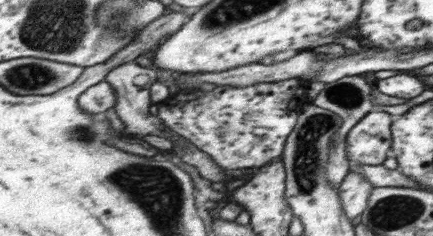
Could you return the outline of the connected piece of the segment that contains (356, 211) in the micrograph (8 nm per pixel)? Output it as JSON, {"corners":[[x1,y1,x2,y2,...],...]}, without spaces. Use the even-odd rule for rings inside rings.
{"corners":[[347,173,343,177,338,186,338,198,342,202,347,218,353,220,363,212,371,189,371,184,363,180,359,174]]}

